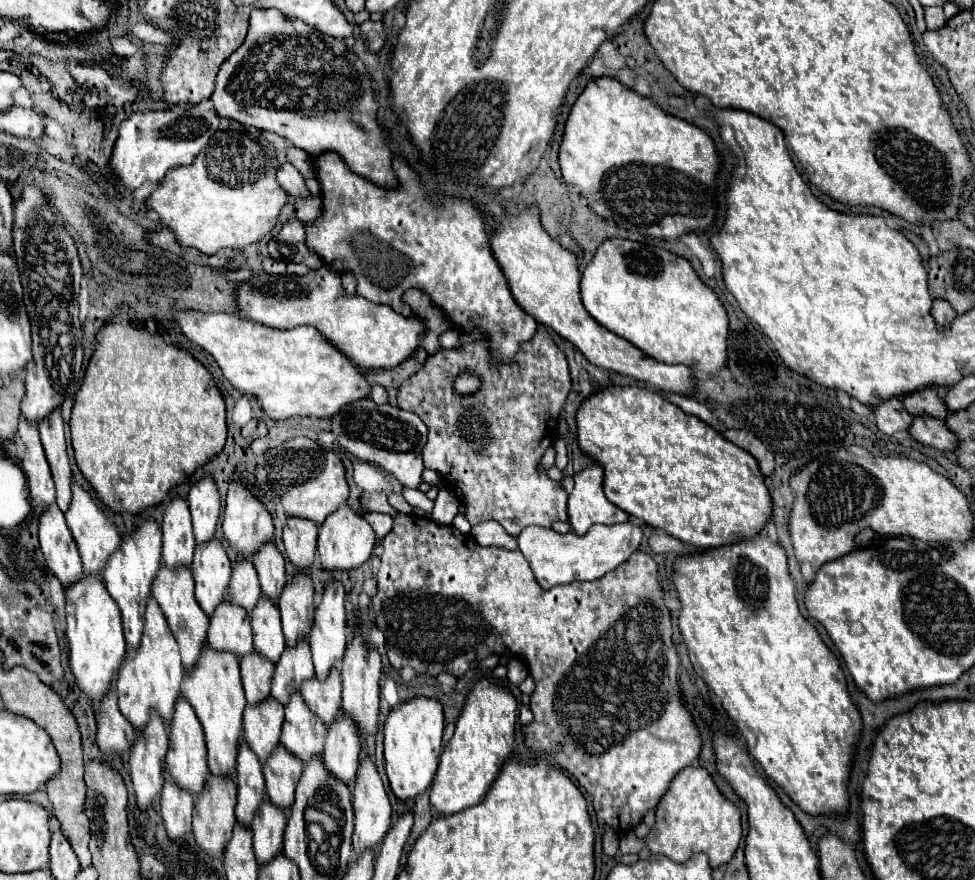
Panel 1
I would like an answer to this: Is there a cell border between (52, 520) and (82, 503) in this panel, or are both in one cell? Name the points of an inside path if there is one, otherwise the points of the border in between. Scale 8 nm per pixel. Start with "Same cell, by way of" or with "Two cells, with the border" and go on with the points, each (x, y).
Two cells, with the border (64, 513), (67, 526), (69, 527), (71, 534), (73, 535), (73, 540), (77, 545), (79, 556), (81, 557), (84, 575)

